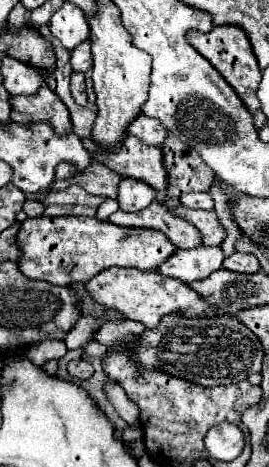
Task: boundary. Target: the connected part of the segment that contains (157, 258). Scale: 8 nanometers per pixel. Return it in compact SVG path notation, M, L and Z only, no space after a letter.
M83 216L27 218L19 230L19 248L23 252L19 270L27 278L45 280L59 286L67 286L73 282L87 282L95 274L111 266L127 266L153 272L163 264L163 260L167 260L179 250L159 230L119 228L111 222Z

